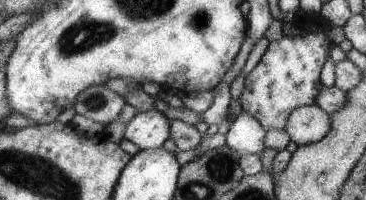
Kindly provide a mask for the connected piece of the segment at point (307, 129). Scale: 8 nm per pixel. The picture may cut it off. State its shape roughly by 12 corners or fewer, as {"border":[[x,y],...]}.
{"border":[[309,104],[293,110],[284,130],[297,146],[329,132],[330,114]]}

